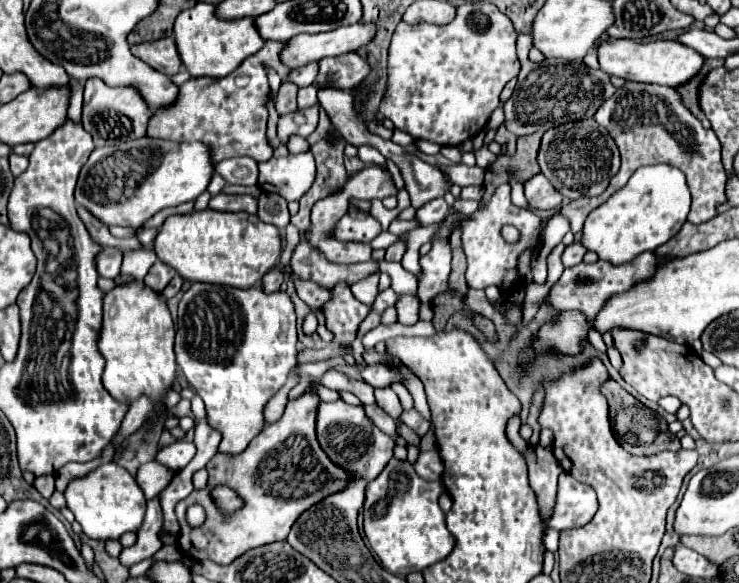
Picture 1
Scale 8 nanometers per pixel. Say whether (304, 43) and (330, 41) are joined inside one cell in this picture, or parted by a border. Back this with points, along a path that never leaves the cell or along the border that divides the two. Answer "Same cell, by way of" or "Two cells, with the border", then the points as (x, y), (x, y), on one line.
Same cell, by way of (317, 41)

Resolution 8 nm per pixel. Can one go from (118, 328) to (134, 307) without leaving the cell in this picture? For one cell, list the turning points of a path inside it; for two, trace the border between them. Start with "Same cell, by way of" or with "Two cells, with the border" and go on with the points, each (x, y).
Same cell, by way of (129, 318)

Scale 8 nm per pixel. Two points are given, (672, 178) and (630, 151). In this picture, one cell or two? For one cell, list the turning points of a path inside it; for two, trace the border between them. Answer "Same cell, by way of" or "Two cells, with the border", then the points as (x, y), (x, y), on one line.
Two cells, with the border (606, 201), (617, 190), (624, 188), (631, 179), (631, 176), (640, 167), (668, 164), (675, 166), (686, 176), (686, 183), (692, 198), (687, 221)

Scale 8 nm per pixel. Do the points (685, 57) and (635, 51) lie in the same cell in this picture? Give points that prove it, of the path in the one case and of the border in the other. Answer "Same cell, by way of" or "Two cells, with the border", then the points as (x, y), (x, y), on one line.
Same cell, by way of (660, 61)

